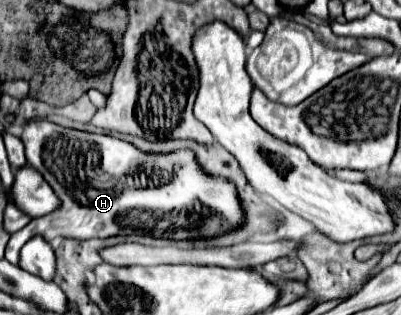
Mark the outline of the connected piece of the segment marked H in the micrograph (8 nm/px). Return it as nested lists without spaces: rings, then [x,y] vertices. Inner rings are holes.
[[[31,120],[31,122],[27,122],[23,126],[23,132],[21,132],[19,138],[25,144],[25,156],[27,156],[27,160],[31,160],[31,166],[41,172],[41,176],[51,184],[51,188],[59,194],[59,198],[63,202],[61,208],[55,214],[51,214],[51,240],[55,236],[87,240],[87,238],[109,238],[109,236],[129,236],[129,234],[149,234],[149,236],[167,238],[167,240],[211,240],[211,238],[217,238],[217,236],[221,236],[221,234],[225,234],[229,230],[241,228],[245,224],[245,210],[241,206],[241,198],[237,194],[235,184],[229,178],[213,176],[213,174],[203,172],[203,168],[199,166],[199,162],[195,160],[191,150],[179,148],[179,150],[169,152],[169,154],[147,154],[147,152],[141,152],[139,148],[135,148],[131,142],[125,142],[121,138],[113,138],[113,136],[107,136],[107,134],[91,134],[91,132],[75,130],[75,128],[65,128],[65,126],[53,124],[49,120]],[[139,168],[149,172],[145,176],[145,184],[139,182]]]

